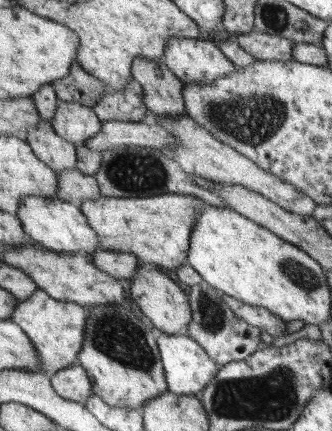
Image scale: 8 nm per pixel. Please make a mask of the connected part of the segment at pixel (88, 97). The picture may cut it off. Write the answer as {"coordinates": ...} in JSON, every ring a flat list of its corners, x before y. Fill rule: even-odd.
{"coordinates":[[73,63,71,73,63,79,53,81,51,87,55,89,59,101,81,103,81,107,89,107,89,109,93,109,99,103,99,99,109,91,105,83,83,71,79,63]]}

